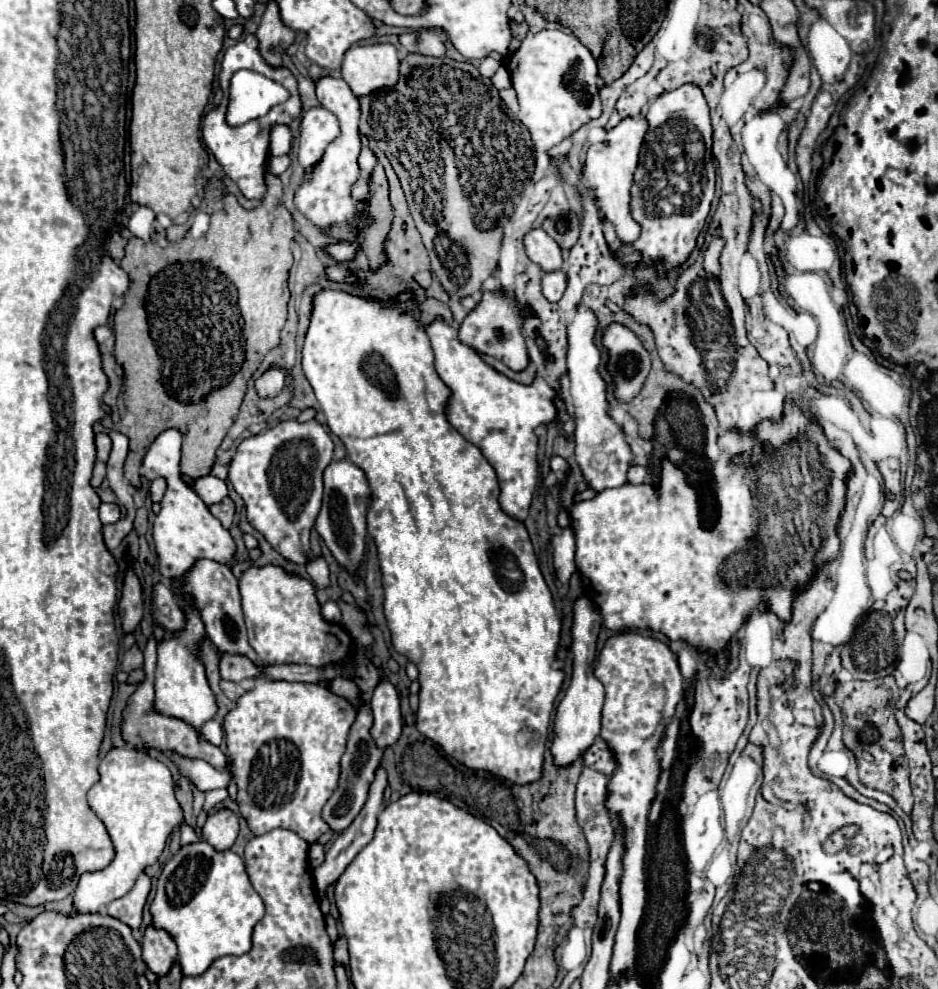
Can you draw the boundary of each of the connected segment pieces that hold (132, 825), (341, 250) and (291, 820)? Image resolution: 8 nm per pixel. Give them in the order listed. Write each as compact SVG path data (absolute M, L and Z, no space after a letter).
M112 747L100 759L98 773L100 781L88 791L88 803L106 825L116 857L106 869L84 873L80 877L74 891L74 905L78 913L96 913L110 901L126 895L136 877L158 859L172 829L184 821L182 807L174 795L172 773L162 761L134 747Z
M336 243L328 247L328 253L336 259L336 261L346 261L346 259L354 259L356 257L356 245L354 243Z
M258 675L254 681L256 687L246 691L224 719L230 761L236 771L236 801L240 813L254 835L264 835L276 827L284 827L298 833L304 841L314 843L330 829L322 819L322 807L338 785L340 757L346 749L346 737L354 723L356 707L348 703L348 699L338 697L316 683L272 681L264 675Z

